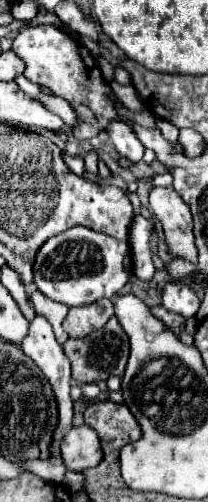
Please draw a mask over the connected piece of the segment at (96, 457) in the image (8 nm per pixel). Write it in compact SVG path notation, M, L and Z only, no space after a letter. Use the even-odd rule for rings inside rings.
M87 424L73 426L61 440L63 462L73 472L83 472L97 466L103 460L99 436Z

